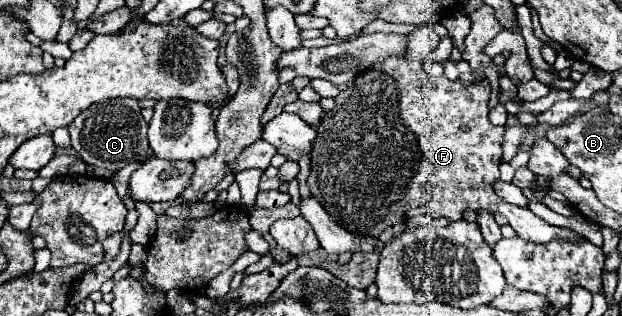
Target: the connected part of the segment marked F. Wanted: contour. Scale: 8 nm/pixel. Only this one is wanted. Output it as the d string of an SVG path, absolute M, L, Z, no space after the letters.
M430 23L426 25L420 25L420 35L410 35L410 41L408 41L408 53L404 59L398 59L398 57L390 57L386 59L386 63L382 63L382 67L378 69L372 69L372 71L366 71L366 73L360 73L354 81L354 87L352 89L346 89L342 93L338 93L336 97L336 107L332 111L328 111L324 117L322 117L322 123L318 127L318 135L314 139L314 147L312 147L312 173L308 177L308 187L312 191L312 195L316 199L320 199L324 203L324 207L328 209L328 213L340 221L342 227L346 227L348 231L354 231L358 235L372 235L372 237L378 237L386 227L394 225L394 223L400 223L400 221L406 221L414 215L432 215L434 219L440 219L440 217L446 217L450 221L460 221L462 219L462 211L464 209L488 209L492 213L500 213L504 215L508 221L510 221L510 227L520 235L520 237L526 237L526 241L534 241L534 243L548 243L550 239L554 237L566 237L566 239L578 239L578 233L574 233L572 229L564 229L564 227L554 227L550 223L546 223L544 219L536 217L528 207L518 207L518 205L510 205L506 201L502 201L494 189L492 189L492 183L500 177L498 173L498 165L502 163L502 137L504 137L504 127L494 127L488 119L488 99L490 99L490 83L488 81L450 81L450 79L442 79L442 77L432 77L432 75L426 75L424 71L424 59L430 51L434 51L440 43L440 37L436 35L434 27Z

